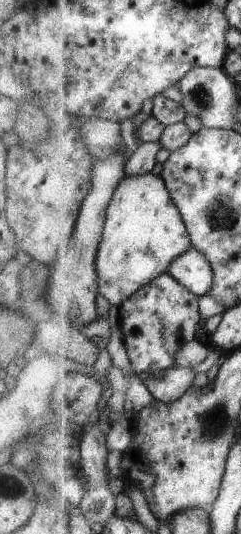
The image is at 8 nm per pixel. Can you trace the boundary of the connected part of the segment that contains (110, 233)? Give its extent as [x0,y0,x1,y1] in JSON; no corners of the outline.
[95,173,194,307]

